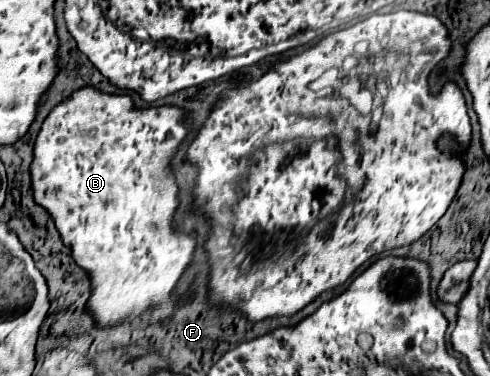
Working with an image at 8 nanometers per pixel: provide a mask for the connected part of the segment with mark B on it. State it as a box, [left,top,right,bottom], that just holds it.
[30,88,197,326]

